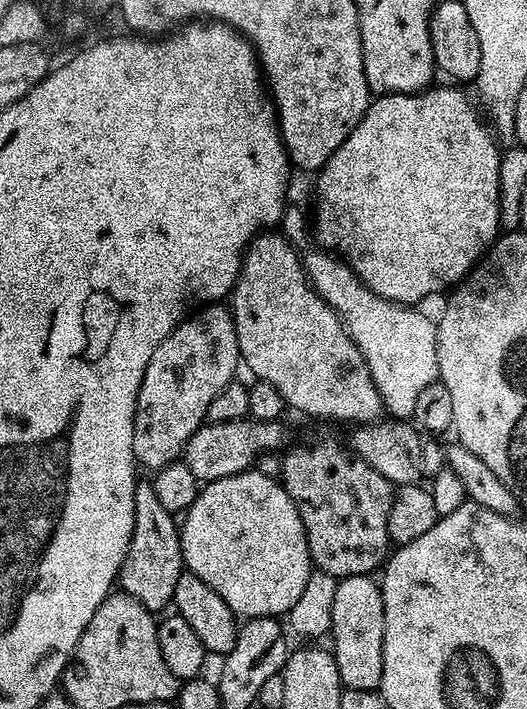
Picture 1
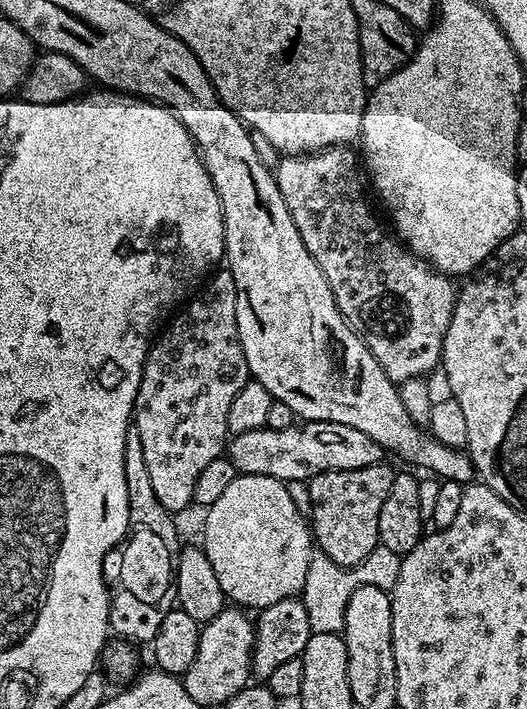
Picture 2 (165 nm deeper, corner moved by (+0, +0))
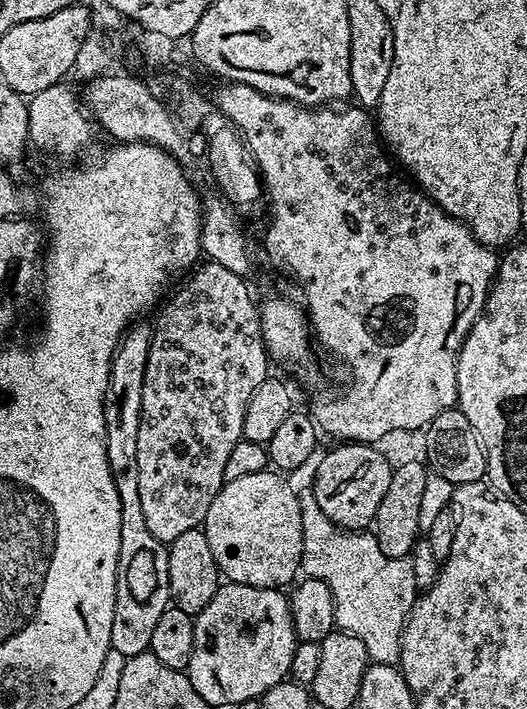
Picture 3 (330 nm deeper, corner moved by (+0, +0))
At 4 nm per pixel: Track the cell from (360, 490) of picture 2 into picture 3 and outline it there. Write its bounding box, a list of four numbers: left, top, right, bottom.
[310,442,393,532]

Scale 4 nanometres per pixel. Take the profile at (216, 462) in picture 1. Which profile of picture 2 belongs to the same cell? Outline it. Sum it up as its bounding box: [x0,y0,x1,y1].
[226,420,385,480]

